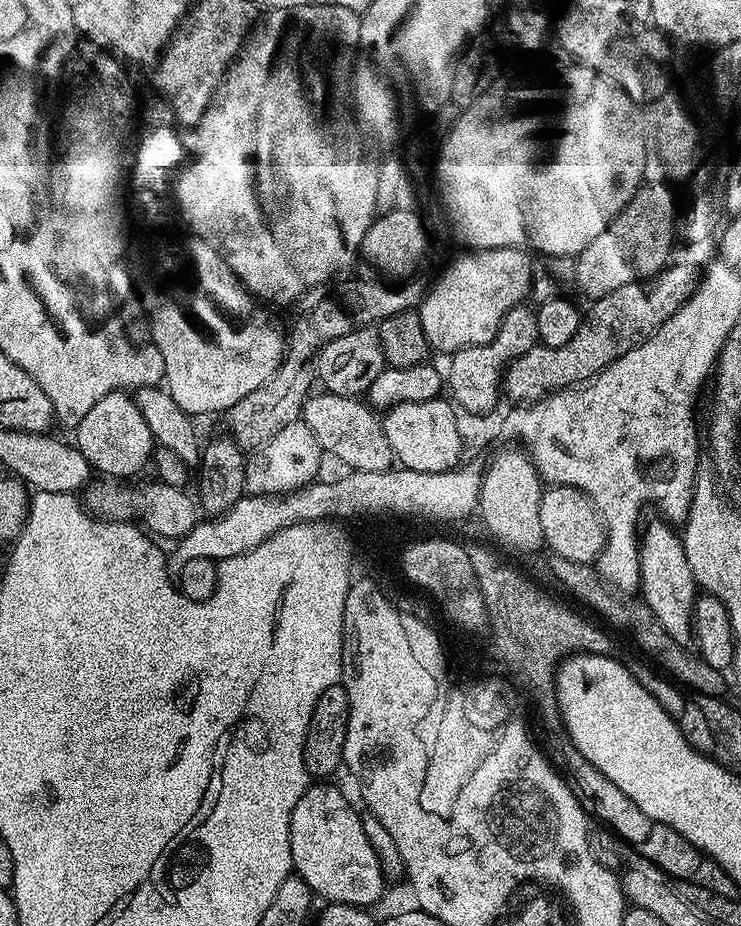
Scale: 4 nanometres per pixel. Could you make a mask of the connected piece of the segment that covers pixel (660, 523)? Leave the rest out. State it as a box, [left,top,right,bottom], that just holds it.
[640,518,698,645]

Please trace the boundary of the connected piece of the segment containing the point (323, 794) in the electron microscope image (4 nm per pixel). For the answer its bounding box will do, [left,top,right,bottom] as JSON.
[290,782,386,909]

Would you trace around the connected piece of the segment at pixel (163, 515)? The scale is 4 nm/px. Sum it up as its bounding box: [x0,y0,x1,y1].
[84,480,200,540]

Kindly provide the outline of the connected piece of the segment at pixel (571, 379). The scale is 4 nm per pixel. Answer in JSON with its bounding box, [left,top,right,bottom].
[502,264,698,405]

